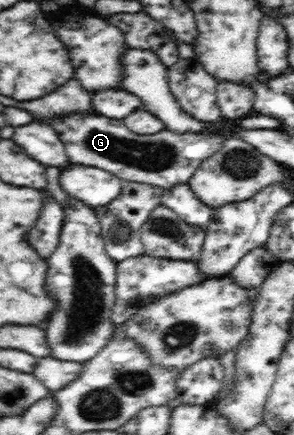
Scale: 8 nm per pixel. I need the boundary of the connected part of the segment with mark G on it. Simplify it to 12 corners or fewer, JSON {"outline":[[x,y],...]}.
{"outline":[[71,114],[57,130],[73,164],[165,190],[187,183],[226,139],[135,134]]}

